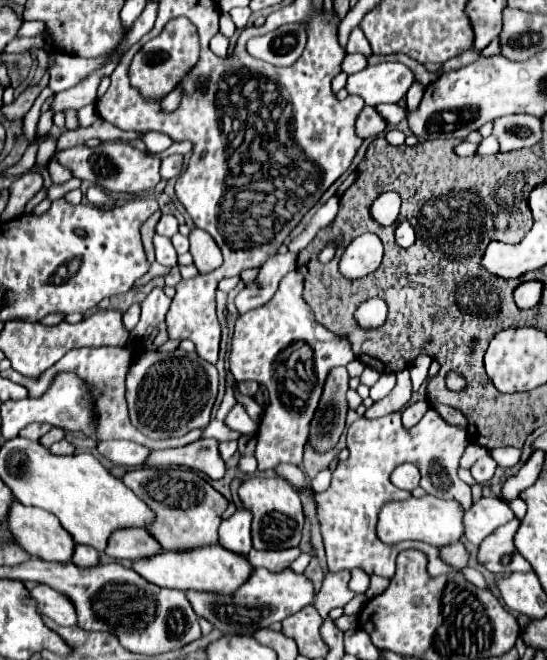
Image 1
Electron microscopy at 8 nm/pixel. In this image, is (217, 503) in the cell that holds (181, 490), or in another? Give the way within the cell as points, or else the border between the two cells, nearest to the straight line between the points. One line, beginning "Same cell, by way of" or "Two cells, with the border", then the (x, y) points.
Same cell, by way of (203, 487)

